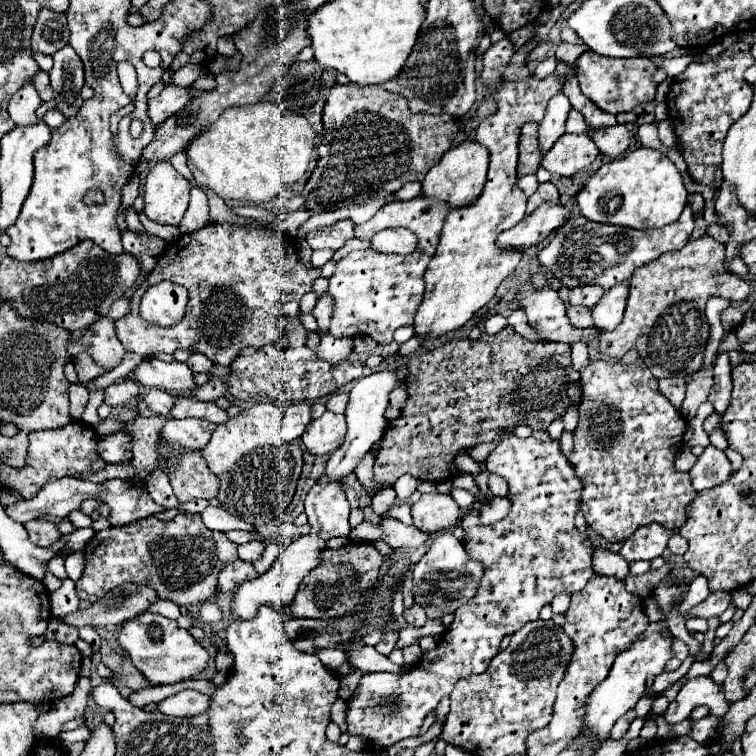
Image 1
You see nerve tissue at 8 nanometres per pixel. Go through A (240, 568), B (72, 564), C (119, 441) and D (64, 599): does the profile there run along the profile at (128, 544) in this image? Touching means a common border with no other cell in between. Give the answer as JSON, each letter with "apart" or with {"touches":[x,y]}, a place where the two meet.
{"A":{"touches":[221,571]},"B":{"touches":[83,567]},"C":"apart","D":{"touches":[75,590]}}

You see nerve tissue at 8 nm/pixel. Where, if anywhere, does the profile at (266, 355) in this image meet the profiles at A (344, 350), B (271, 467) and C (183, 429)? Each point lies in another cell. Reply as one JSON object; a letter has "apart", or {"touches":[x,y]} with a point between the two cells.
{"A":{"touches":[331,362]},"B":{"touches":[265,400]},"C":"apart"}

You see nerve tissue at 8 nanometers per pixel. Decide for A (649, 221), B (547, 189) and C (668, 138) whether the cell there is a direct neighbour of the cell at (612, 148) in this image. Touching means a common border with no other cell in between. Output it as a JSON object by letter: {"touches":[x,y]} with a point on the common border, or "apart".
{"A":{"touches":[620,157]},"B":"apart","C":"apart"}

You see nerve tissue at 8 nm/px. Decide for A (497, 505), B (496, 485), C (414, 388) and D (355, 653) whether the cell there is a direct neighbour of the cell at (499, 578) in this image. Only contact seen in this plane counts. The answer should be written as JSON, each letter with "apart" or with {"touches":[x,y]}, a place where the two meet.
{"A":{"touches":[499,519]},"B":{"touches":[503,478]},"C":{"touches":[538,430]},"D":{"touches":[384,671]}}

